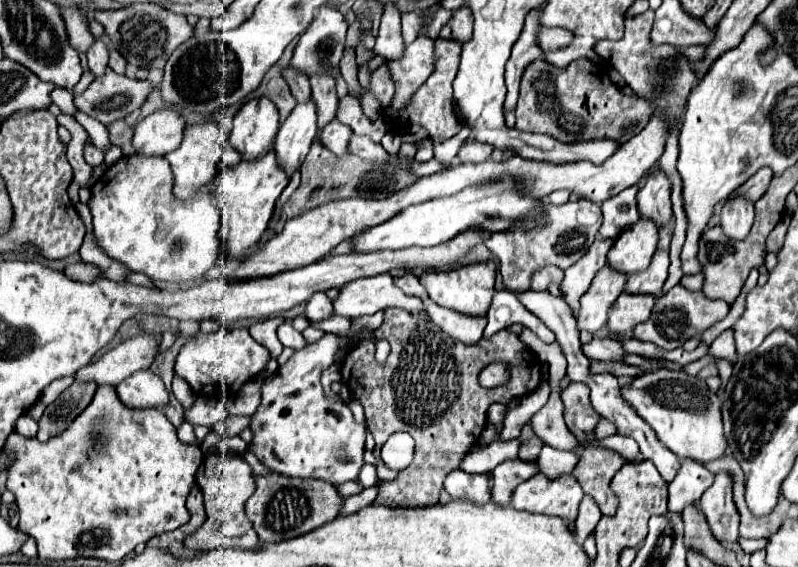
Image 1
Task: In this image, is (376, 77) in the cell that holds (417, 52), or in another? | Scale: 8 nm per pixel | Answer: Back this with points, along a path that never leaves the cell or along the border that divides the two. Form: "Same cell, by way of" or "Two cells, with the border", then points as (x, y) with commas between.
Two cells, with the border (384, 113), (386, 109), (389, 107), (389, 102), (391, 101), (393, 94), (395, 94), (395, 85), (393, 84), (393, 79), (389, 74), (385, 62)

